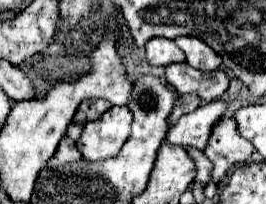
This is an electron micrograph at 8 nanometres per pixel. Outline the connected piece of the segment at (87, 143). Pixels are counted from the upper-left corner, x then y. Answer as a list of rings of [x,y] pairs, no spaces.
[[[110,107],[102,119],[86,123],[78,139],[78,149],[86,161],[104,161],[114,157],[130,135],[132,113],[128,107]]]

